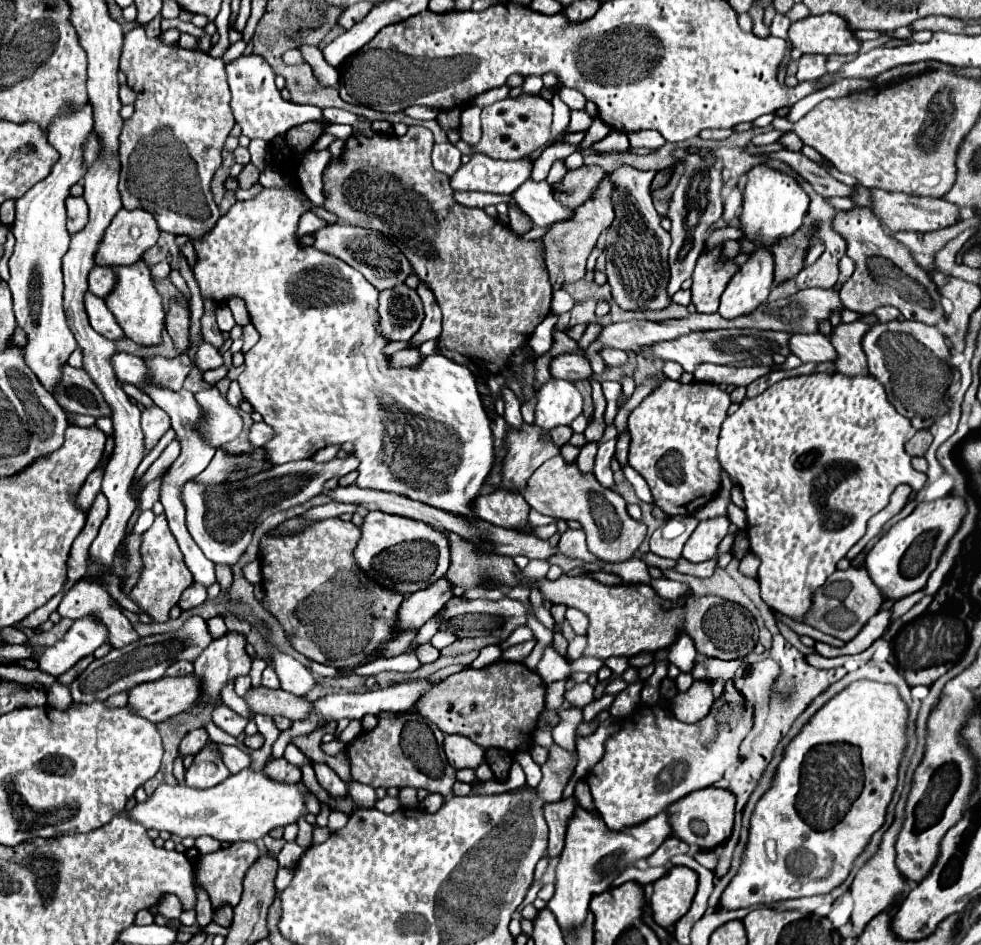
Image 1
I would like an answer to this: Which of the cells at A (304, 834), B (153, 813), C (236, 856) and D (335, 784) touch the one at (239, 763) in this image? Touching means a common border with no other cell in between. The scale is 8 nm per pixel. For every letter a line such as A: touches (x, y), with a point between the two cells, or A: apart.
A: apart
B: touches (241, 770)
C: apart
D: apart

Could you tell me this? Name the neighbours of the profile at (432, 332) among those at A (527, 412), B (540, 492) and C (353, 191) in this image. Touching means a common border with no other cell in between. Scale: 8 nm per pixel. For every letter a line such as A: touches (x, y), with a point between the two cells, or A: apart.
A: apart
B: apart
C: touches (437, 305)

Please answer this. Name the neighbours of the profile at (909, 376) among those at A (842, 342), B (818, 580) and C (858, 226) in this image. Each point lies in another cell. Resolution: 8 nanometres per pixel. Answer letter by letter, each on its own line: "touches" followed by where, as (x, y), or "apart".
A: touches (863, 349)
B: touches (890, 402)
C: touches (920, 322)

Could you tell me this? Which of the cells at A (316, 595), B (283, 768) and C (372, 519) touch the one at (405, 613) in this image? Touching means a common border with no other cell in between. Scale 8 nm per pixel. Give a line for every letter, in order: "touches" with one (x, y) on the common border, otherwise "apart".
A: touches (397, 618)
B: apart
C: touches (427, 586)

